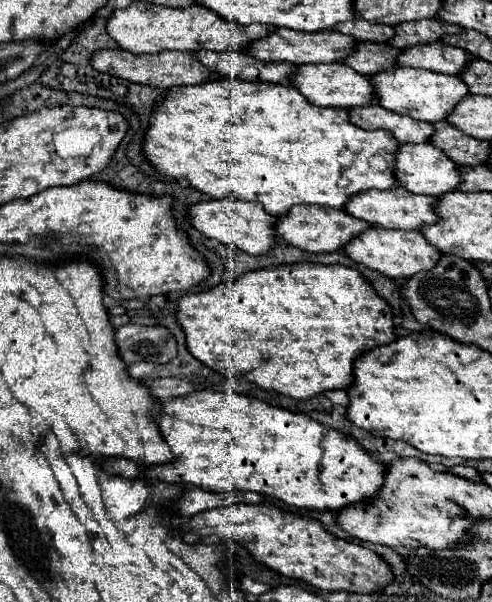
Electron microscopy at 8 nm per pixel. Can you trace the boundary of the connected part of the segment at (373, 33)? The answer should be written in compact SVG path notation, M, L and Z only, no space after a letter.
M356 17L354 21L344 21L338 25L338 31L354 37L356 41L376 41L376 43L388 43L394 37L394 27L382 25L382 23L370 23L362 17Z

